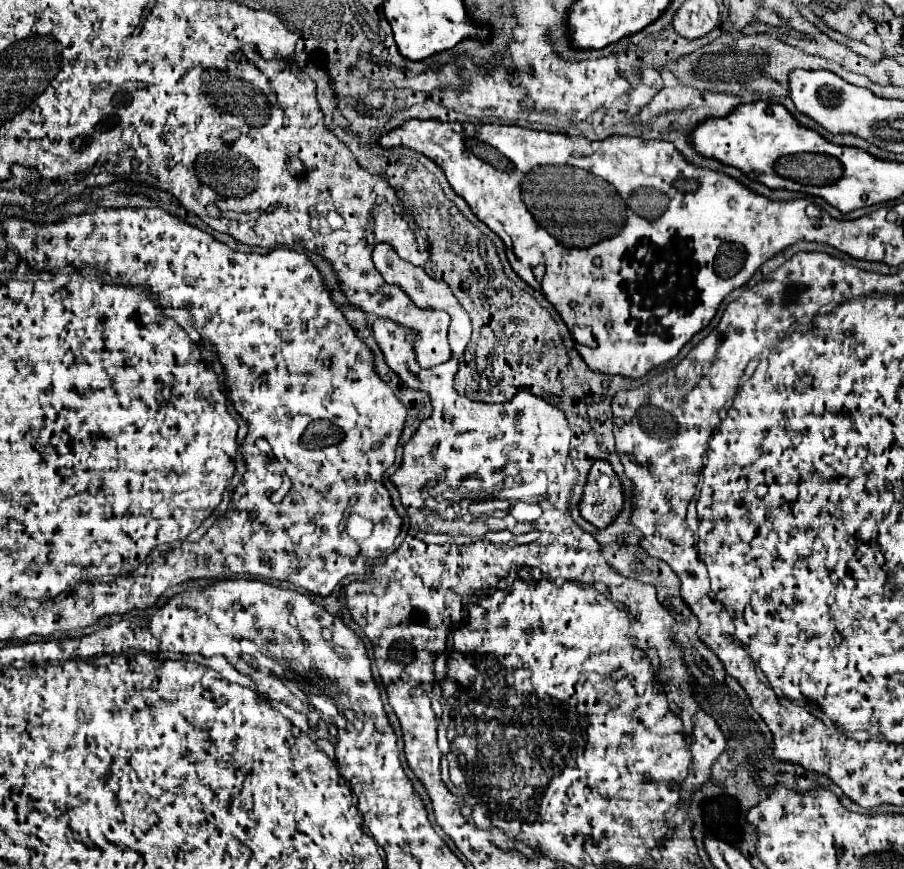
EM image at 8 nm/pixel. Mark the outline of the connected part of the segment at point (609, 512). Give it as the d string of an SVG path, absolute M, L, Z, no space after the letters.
M596 461L588 473L580 513L594 527L604 529L620 515L624 507L624 491L618 475L608 461Z

